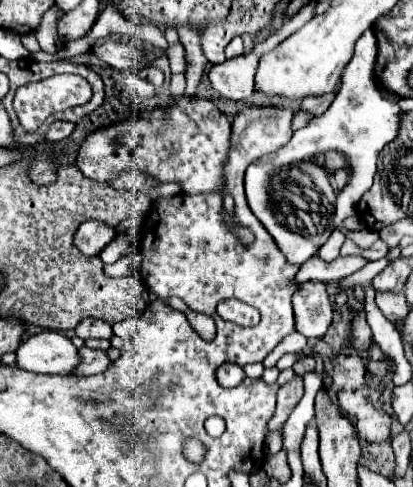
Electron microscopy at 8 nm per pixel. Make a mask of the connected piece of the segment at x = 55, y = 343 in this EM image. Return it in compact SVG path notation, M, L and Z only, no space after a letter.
M41 331L17 349L17 367L31 373L69 375L79 363L75 345L57 331Z

